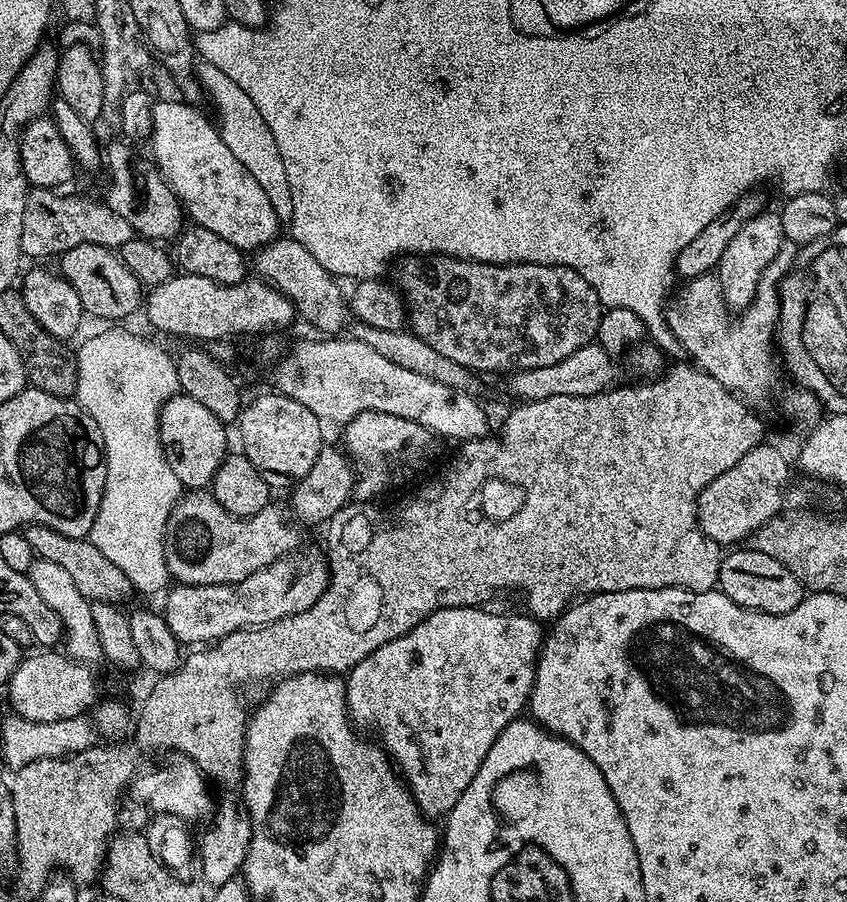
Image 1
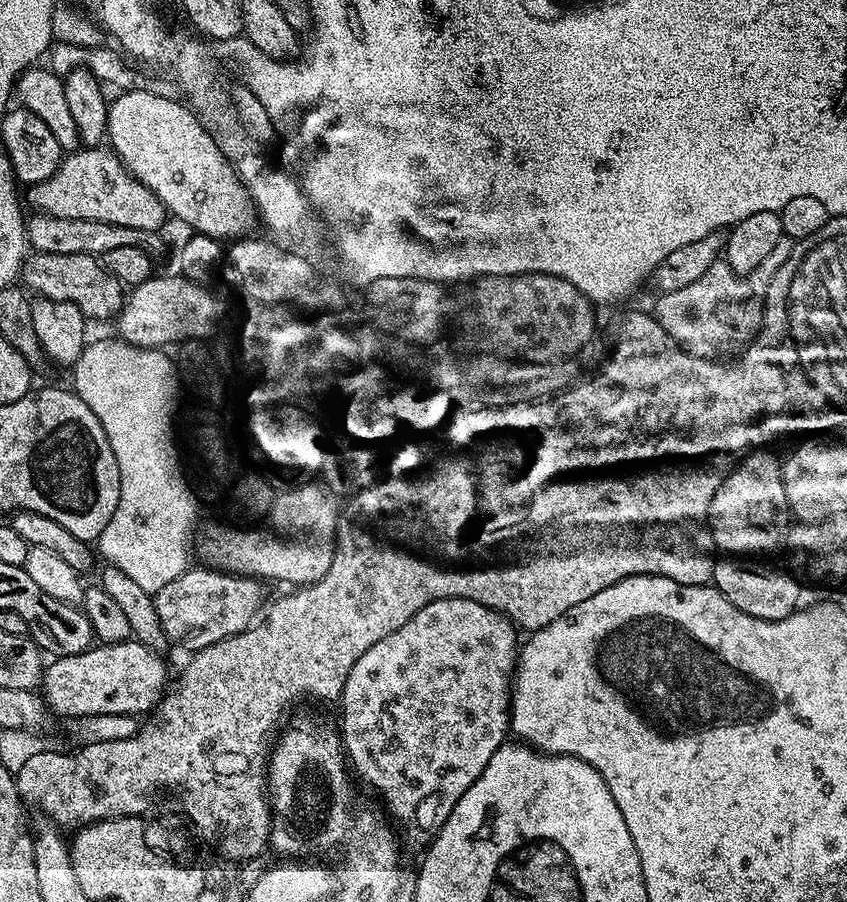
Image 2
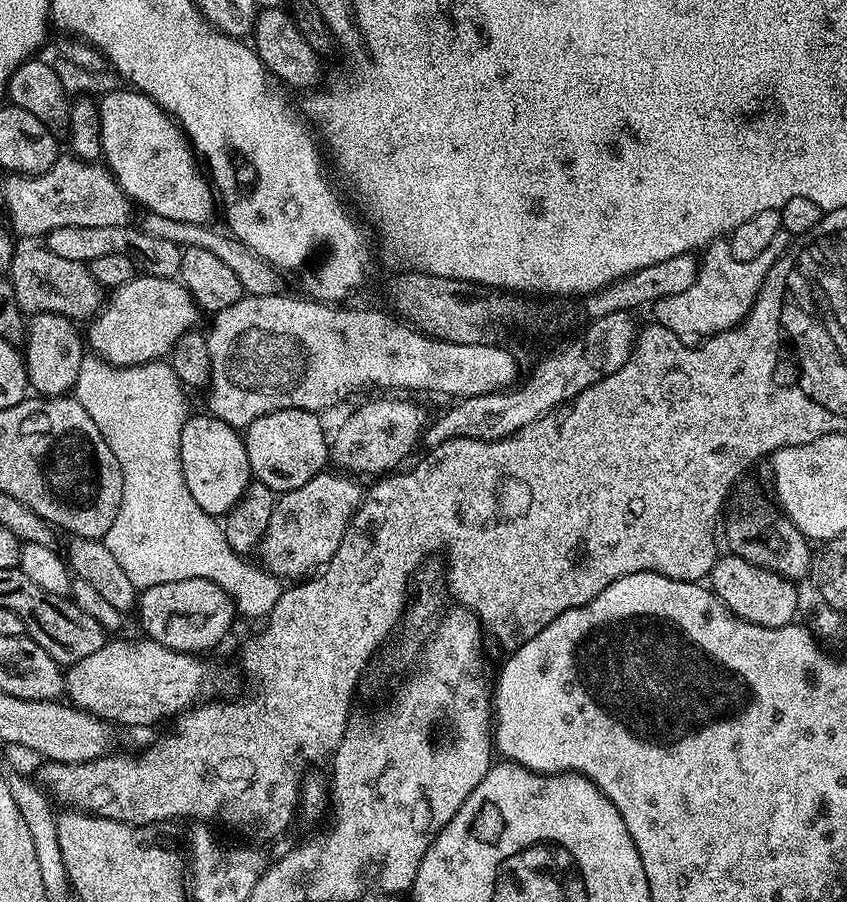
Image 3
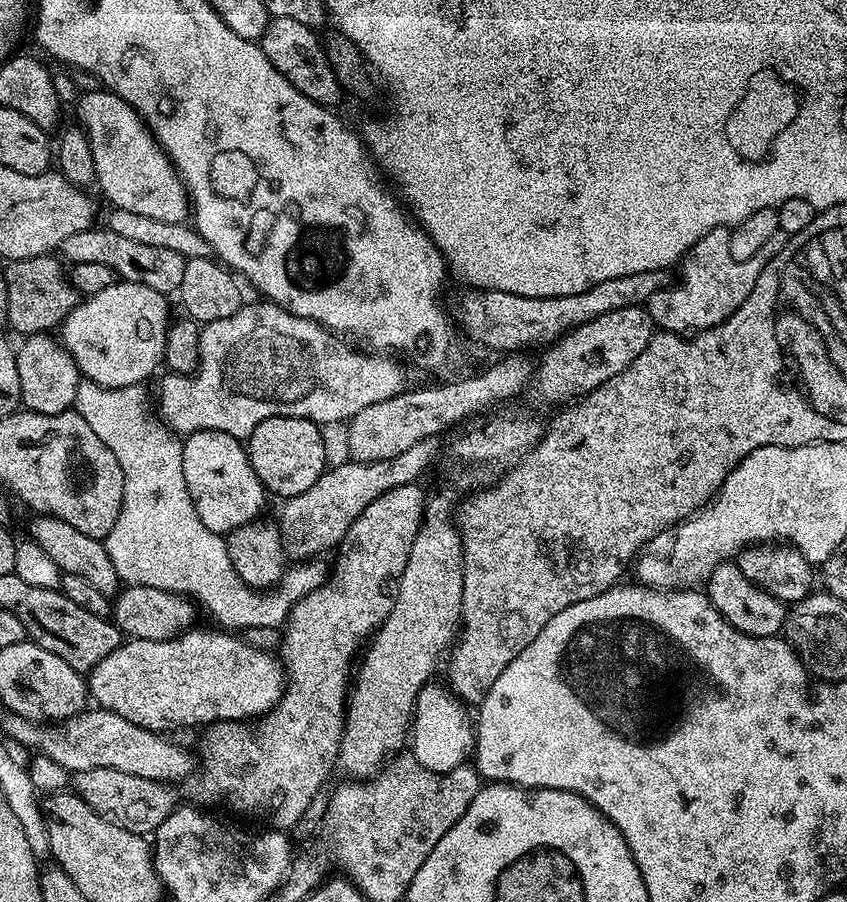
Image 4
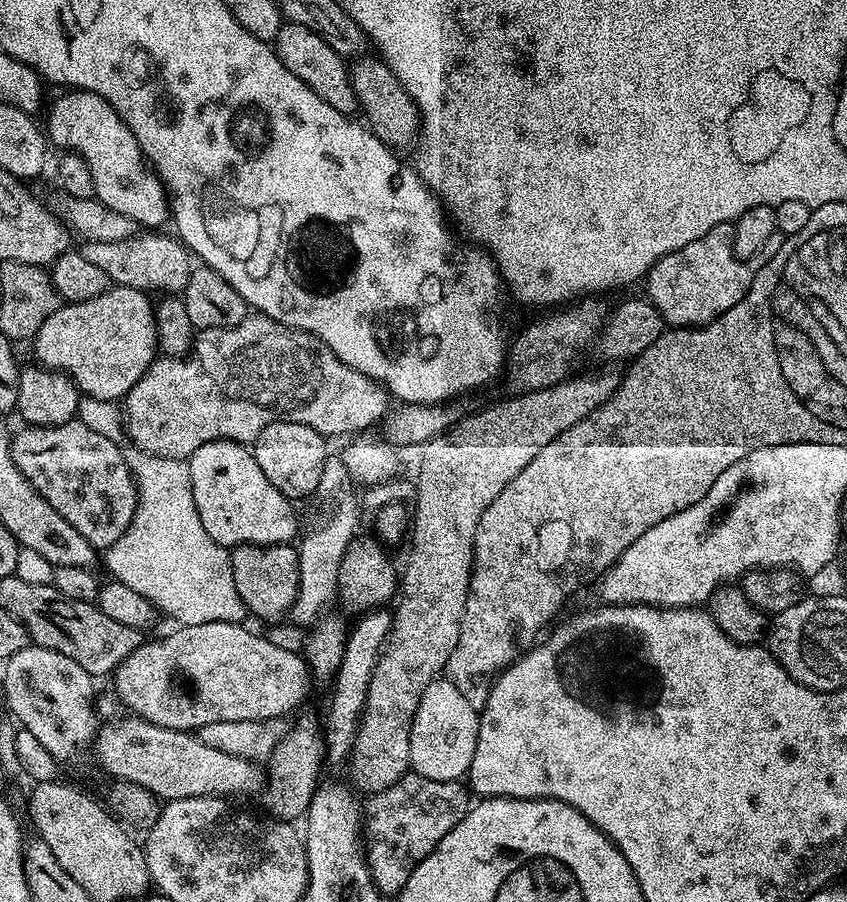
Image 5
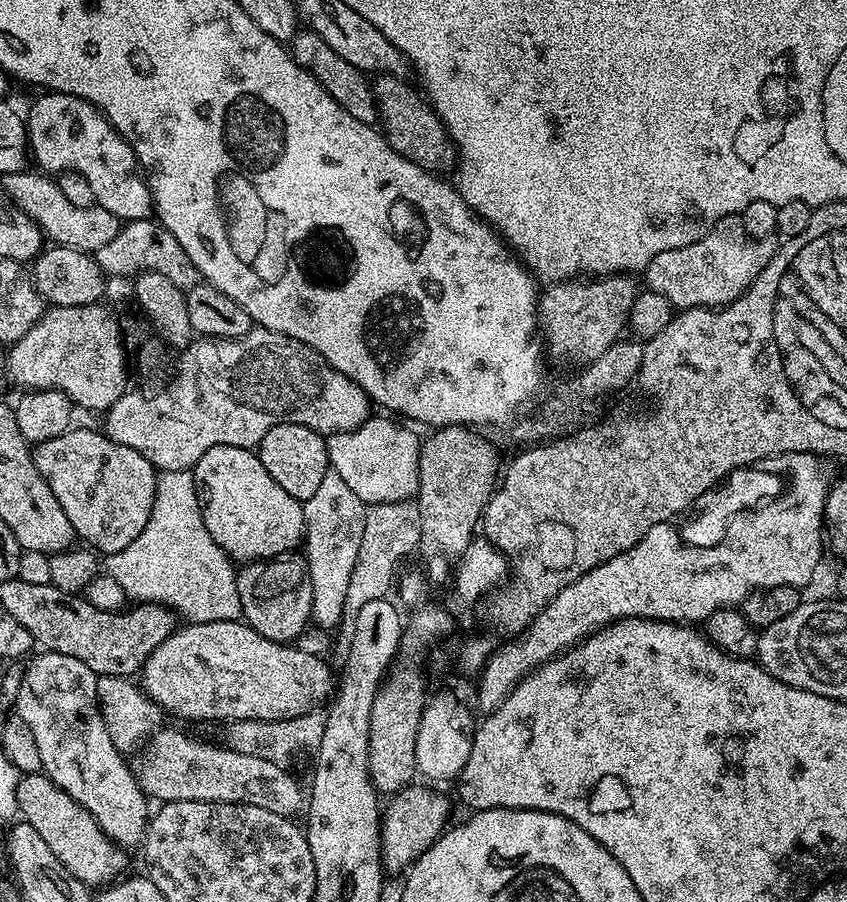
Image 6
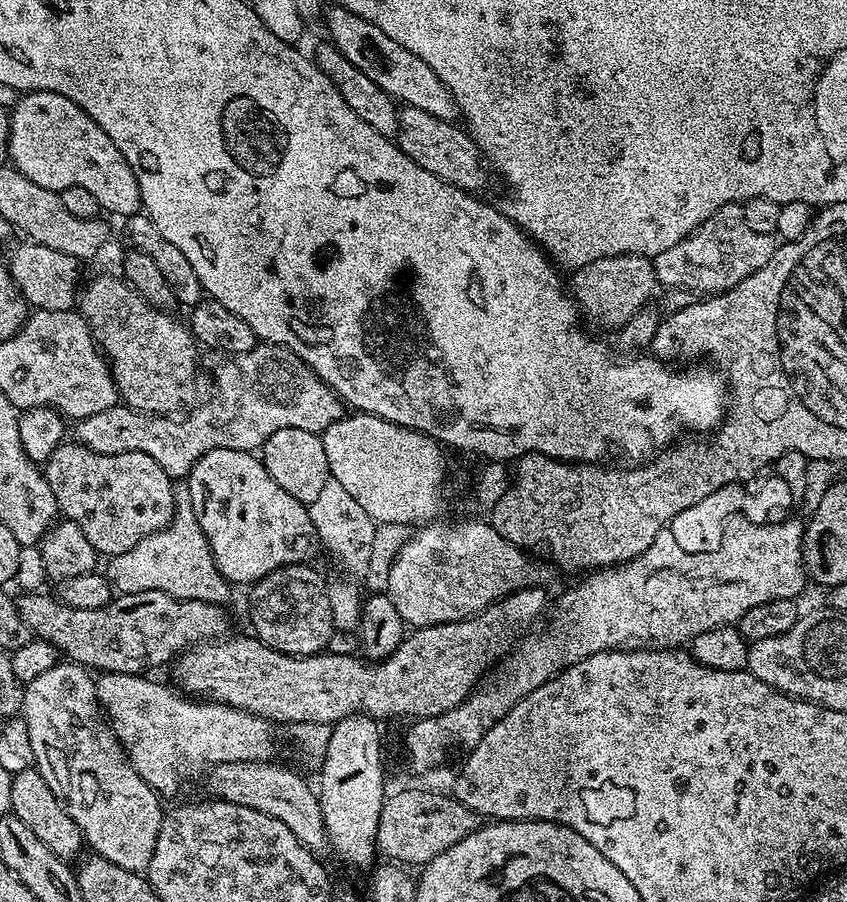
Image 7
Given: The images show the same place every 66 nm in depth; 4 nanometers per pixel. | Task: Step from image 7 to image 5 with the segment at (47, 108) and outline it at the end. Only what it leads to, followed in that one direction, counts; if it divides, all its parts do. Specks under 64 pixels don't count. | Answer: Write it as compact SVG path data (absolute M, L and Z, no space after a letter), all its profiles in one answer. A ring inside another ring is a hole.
M68 90L52 104L48 112L46 136L53 145L64 152L77 152L90 166L90 178L94 178L95 199L110 210L126 214L141 229L156 230L170 220L170 201L160 177L152 171L138 146L134 134L122 122L122 118L102 98L93 92Z

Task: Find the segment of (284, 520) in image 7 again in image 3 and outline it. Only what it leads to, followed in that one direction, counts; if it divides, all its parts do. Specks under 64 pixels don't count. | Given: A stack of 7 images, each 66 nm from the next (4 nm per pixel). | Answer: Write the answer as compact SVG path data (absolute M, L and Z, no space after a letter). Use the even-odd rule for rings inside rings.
M211 414L189 415L182 426L180 461L186 486L194 502L206 510L206 514L223 518L244 496L244 491L253 483L252 467L246 458L243 435L226 422Z

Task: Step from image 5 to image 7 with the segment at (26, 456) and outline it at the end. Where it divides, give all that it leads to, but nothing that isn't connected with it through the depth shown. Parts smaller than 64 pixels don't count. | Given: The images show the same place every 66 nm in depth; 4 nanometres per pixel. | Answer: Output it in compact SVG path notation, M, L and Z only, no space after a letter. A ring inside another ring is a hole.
M65 442L50 454L42 471L50 490L54 490L59 515L65 520L73 520L101 557L126 554L126 550L138 546L142 538L162 530L172 520L172 509L176 507L174 480L162 470L162 466L158 466L158 462L154 462L154 458L150 458L150 454L98 454L79 442Z

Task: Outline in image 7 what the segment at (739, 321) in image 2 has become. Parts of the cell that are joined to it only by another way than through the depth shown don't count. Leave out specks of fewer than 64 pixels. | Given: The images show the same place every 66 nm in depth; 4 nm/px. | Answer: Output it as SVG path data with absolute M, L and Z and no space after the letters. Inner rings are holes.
M726 204L714 210L714 214L710 214L710 218L702 222L695 232L682 238L682 242L674 242L670 250L658 253L652 265L661 285L692 289L696 294L715 294L738 286L742 278L766 266L777 247L773 234L758 234L758 230L750 230L750 226L746 226L740 204Z

